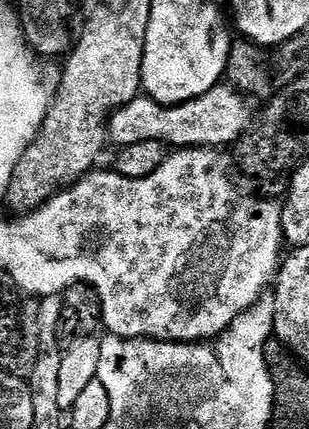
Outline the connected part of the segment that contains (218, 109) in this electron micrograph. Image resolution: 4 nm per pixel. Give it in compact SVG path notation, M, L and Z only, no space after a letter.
M222 82L216 84L206 96L189 100L186 104L164 106L156 104L148 96L141 94L126 108L119 108L110 117L107 136L117 143L118 149L130 148L136 144L159 143L173 150L182 148L224 149L224 144L236 145L237 141L249 131L249 104L236 87Z

